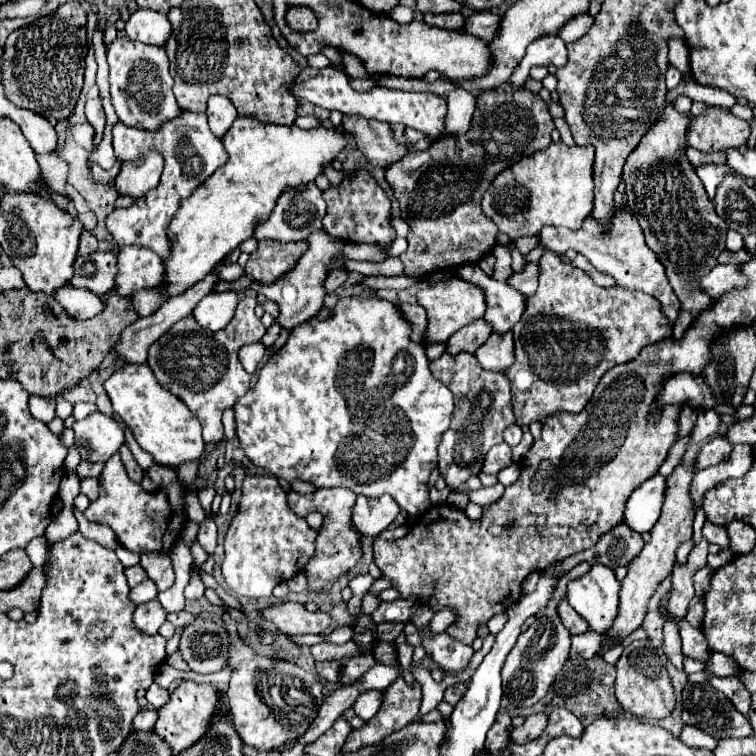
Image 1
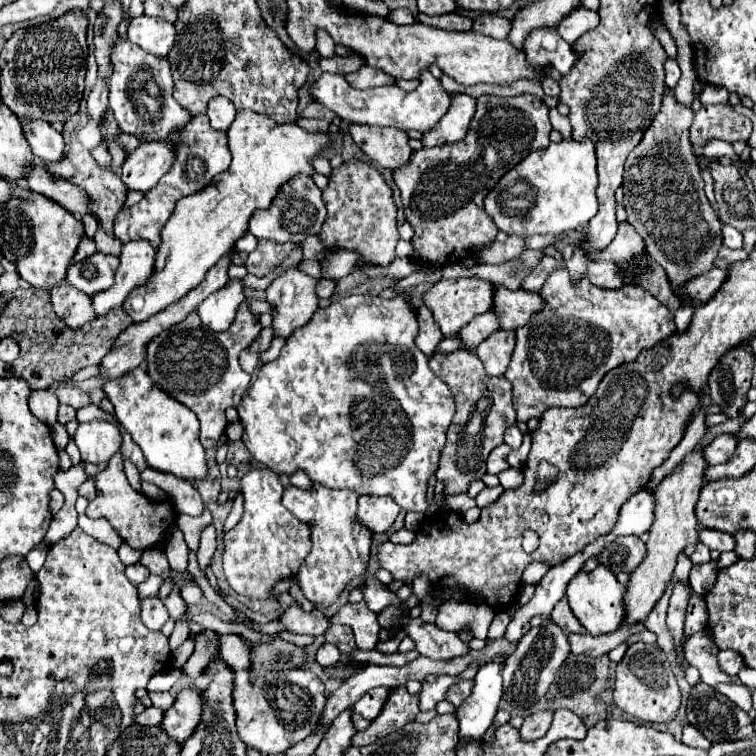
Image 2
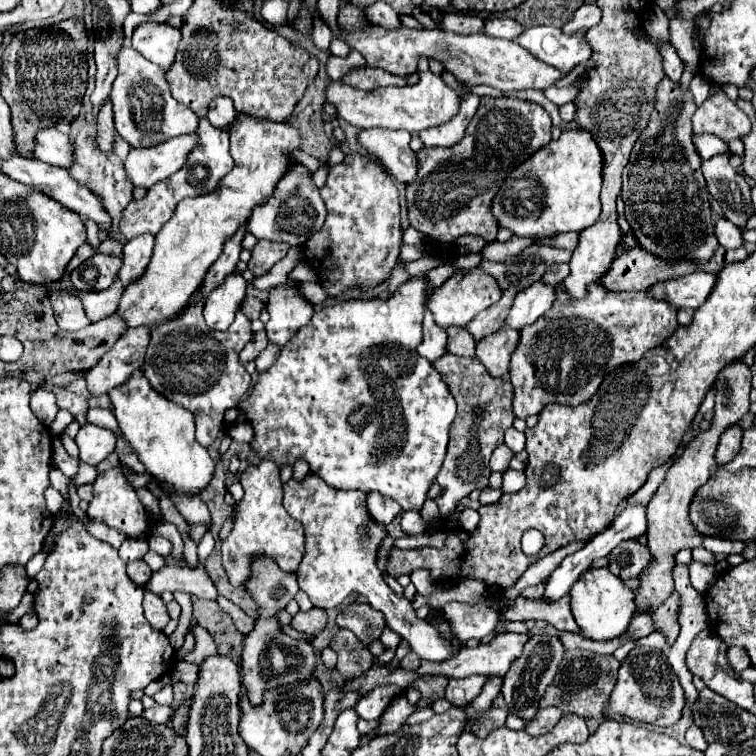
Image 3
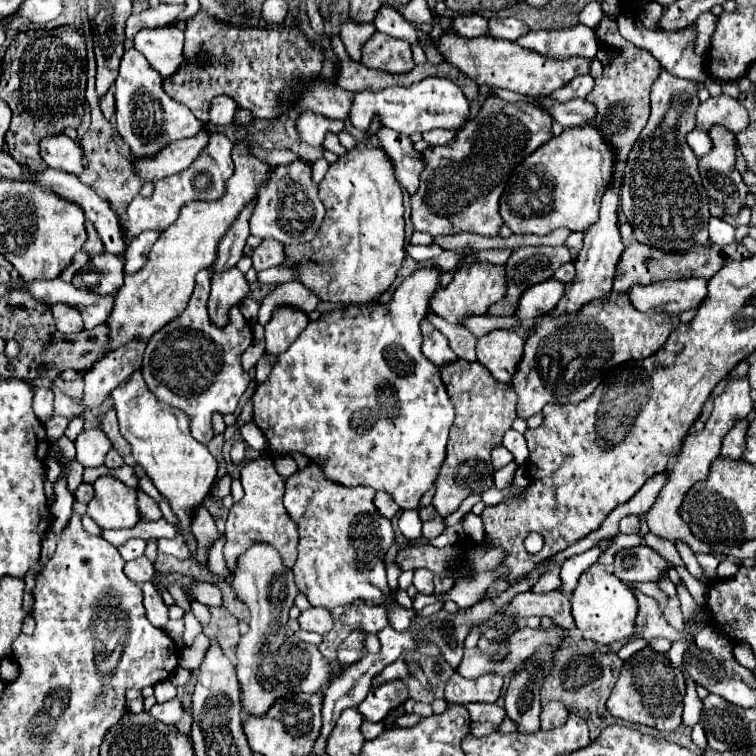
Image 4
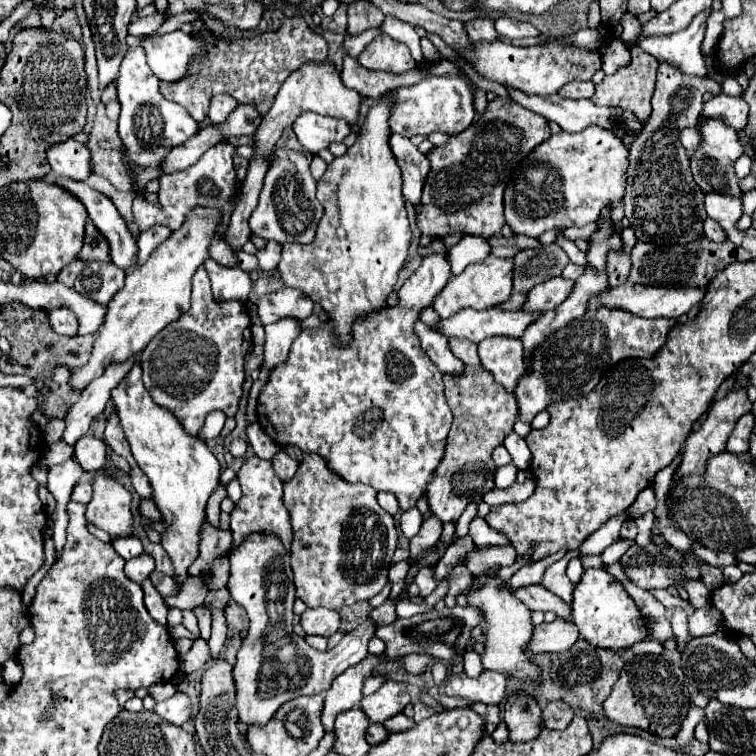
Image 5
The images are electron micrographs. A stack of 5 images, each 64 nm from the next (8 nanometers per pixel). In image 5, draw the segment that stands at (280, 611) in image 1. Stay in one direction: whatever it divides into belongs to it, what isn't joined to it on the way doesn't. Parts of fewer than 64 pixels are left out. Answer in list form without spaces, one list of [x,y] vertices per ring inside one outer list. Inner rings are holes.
[[[308,608],[302,618],[300,624],[306,630],[306,634],[320,634],[330,638],[334,632],[338,632],[342,622],[342,616],[338,610],[328,610],[328,608]]]

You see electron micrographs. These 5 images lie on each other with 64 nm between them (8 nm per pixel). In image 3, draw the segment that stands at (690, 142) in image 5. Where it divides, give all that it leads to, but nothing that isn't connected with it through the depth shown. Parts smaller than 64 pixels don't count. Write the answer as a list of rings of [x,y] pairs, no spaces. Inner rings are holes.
[[[698,134],[698,136],[692,136],[692,142],[694,142],[698,154],[702,156],[702,160],[712,158],[714,154],[720,154],[726,148],[724,140],[716,138],[714,134]]]

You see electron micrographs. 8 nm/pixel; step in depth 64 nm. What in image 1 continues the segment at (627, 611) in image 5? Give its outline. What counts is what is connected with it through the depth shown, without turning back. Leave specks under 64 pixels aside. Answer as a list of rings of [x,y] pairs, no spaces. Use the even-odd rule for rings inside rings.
[[[594,564],[588,574],[568,582],[566,600],[588,622],[592,632],[604,634],[616,620],[620,582],[608,566]]]

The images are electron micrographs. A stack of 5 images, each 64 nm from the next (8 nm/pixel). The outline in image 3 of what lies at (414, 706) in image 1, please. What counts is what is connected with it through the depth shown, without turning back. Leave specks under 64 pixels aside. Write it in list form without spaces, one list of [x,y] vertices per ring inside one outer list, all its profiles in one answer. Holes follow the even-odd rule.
[[[398,696],[398,698],[396,698],[396,700],[386,708],[386,712],[382,714],[378,734],[400,730],[400,728],[402,728],[402,724],[404,724],[404,720],[406,720],[414,710],[416,710],[416,708],[408,704],[406,696]]]

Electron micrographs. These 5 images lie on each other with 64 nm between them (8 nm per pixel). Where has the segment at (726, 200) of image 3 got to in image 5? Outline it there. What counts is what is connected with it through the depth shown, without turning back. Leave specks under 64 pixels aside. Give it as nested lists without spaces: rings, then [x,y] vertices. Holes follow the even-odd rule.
[[[700,118],[698,132],[702,136],[702,144],[690,154],[690,168],[692,168],[692,176],[696,178],[696,184],[700,186],[700,190],[742,196],[738,188],[738,178],[734,174],[734,162],[744,154],[740,140],[738,140],[738,132],[732,130],[730,126],[724,126],[724,122],[716,122],[716,118],[712,120]]]

